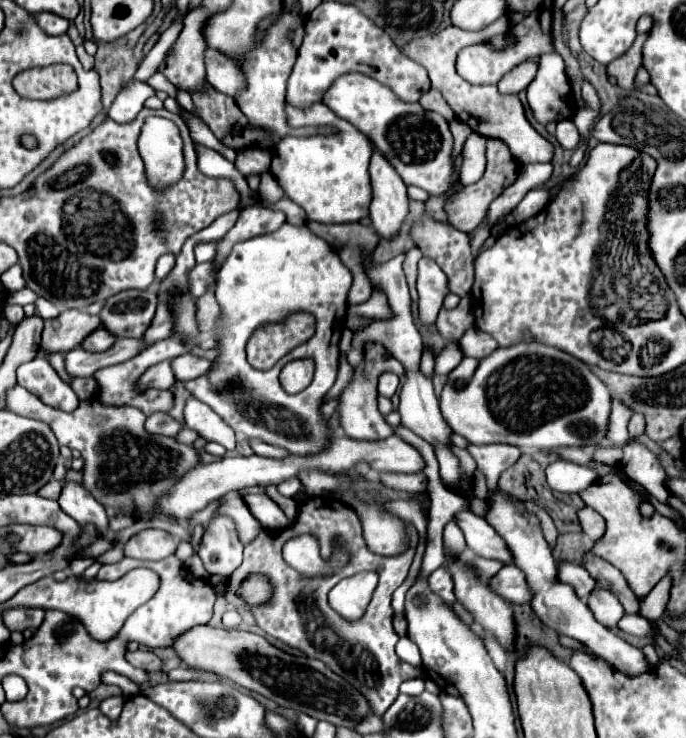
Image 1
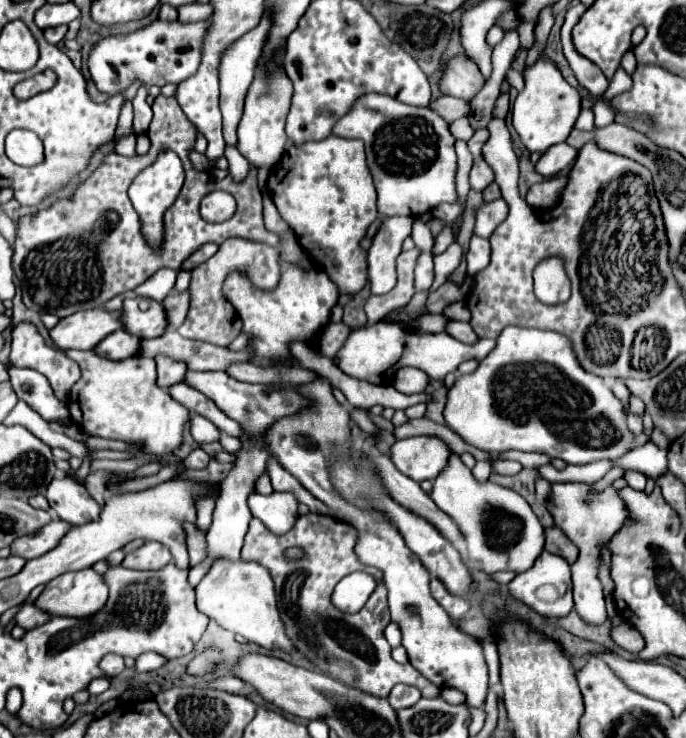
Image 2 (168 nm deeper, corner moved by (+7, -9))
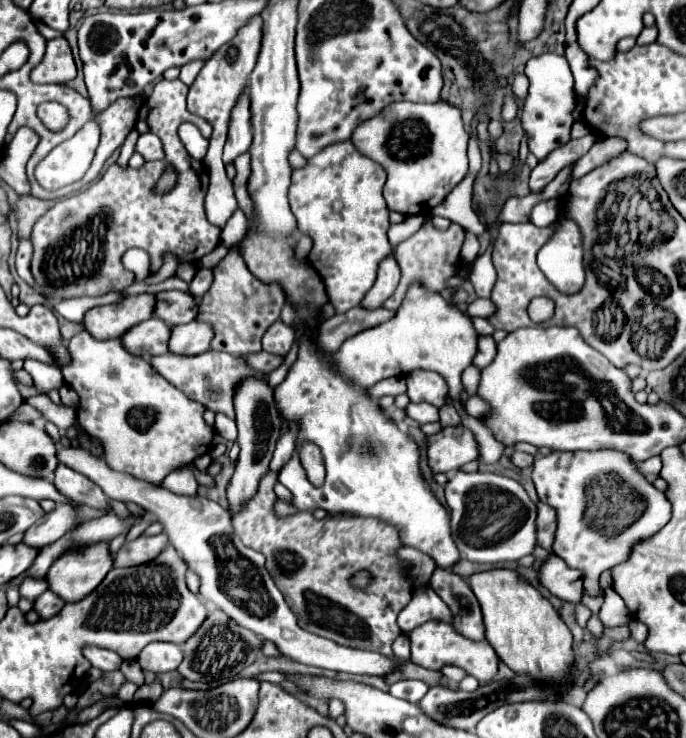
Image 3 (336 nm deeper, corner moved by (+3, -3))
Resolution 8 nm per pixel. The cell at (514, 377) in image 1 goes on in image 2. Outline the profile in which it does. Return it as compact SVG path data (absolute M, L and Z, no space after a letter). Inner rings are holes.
M520 326L504 328L496 348L480 362L478 370L468 376L458 376L456 384L448 390L444 418L448 428L452 428L468 444L480 450L488 450L494 454L504 450L538 452L550 458L560 458L566 464L616 460L650 440L644 432L630 432L626 424L624 404L612 394L612 390L600 376L586 372L580 366L572 342L566 340L564 334Z

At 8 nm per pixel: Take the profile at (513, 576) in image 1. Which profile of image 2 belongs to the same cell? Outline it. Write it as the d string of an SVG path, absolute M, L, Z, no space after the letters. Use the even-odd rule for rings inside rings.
M542 552L534 566L528 572L518 574L510 584L508 590L512 596L520 598L524 604L528 604L530 608L534 608L538 614L548 616L548 618L562 618L566 616L572 608L572 580L570 580L570 564L564 562L560 556L550 554L550 552Z

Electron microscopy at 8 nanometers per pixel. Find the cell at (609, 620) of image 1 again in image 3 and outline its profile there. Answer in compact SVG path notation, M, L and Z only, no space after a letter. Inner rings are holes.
M594 450L594 452L552 452L550 456L542 456L532 466L532 480L536 484L536 492L540 502L556 508L558 512L558 530L556 530L556 546L554 554L564 558L570 568L578 568L582 572L584 592L592 598L600 594L598 578L606 568L612 568L632 550L632 542L640 538L650 538L670 520L670 502L664 498L664 492L656 490L644 476L636 470L634 462L620 454L620 450Z

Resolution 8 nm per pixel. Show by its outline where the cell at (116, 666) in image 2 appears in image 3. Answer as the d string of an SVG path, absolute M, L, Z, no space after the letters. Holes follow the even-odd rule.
M88 646L84 648L84 656L90 660L92 666L100 668L102 672L110 672L110 670L118 670L122 664L122 658L112 652L112 650L104 650L104 648L96 648L96 646Z

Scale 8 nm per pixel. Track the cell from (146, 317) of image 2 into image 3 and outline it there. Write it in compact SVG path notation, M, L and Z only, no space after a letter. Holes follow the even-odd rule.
M158 292L154 316L166 322L170 328L178 324L188 324L196 318L196 298L188 292Z

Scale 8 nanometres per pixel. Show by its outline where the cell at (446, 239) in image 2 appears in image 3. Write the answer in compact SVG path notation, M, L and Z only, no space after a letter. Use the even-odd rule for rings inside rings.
M424 224L416 234L412 234L404 242L400 242L396 248L396 260L400 264L402 278L400 278L396 292L384 302L384 308L398 310L412 284L418 284L432 292L440 292L444 288L446 278L454 276L454 272L456 272L456 266L460 262L458 254L460 254L462 240L464 240L464 228L460 224L450 224L448 230L436 230L432 224Z

